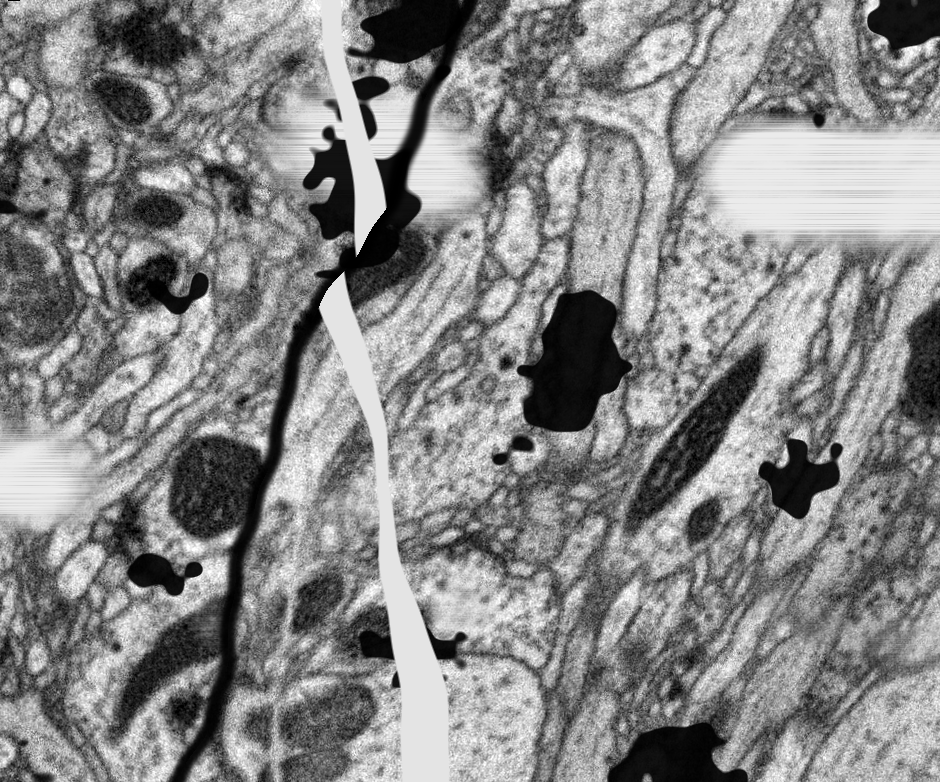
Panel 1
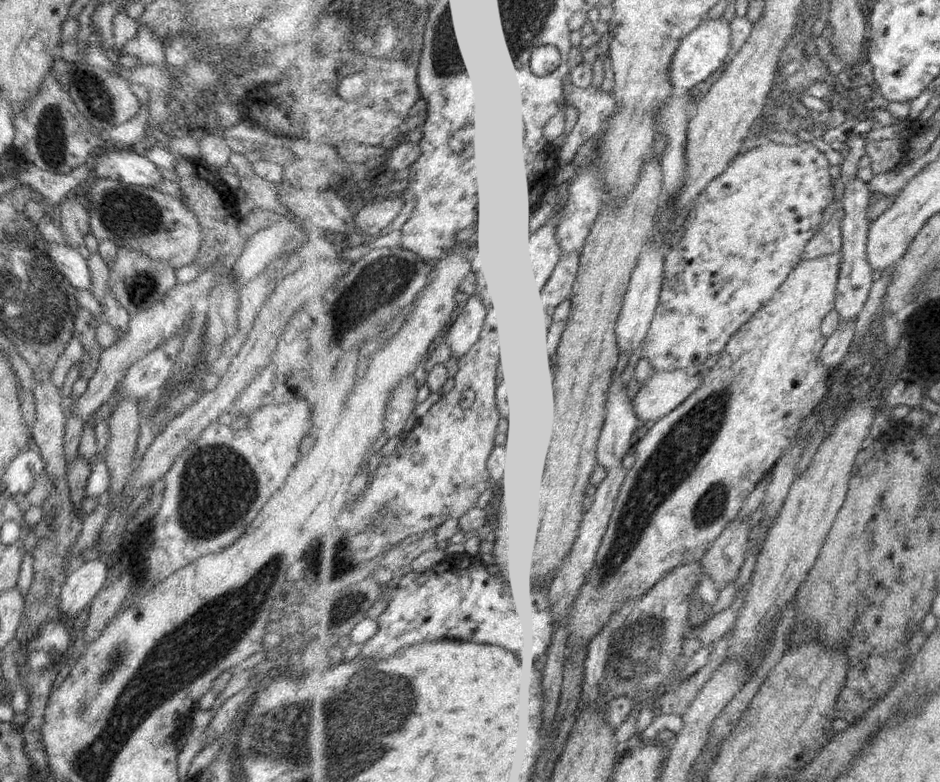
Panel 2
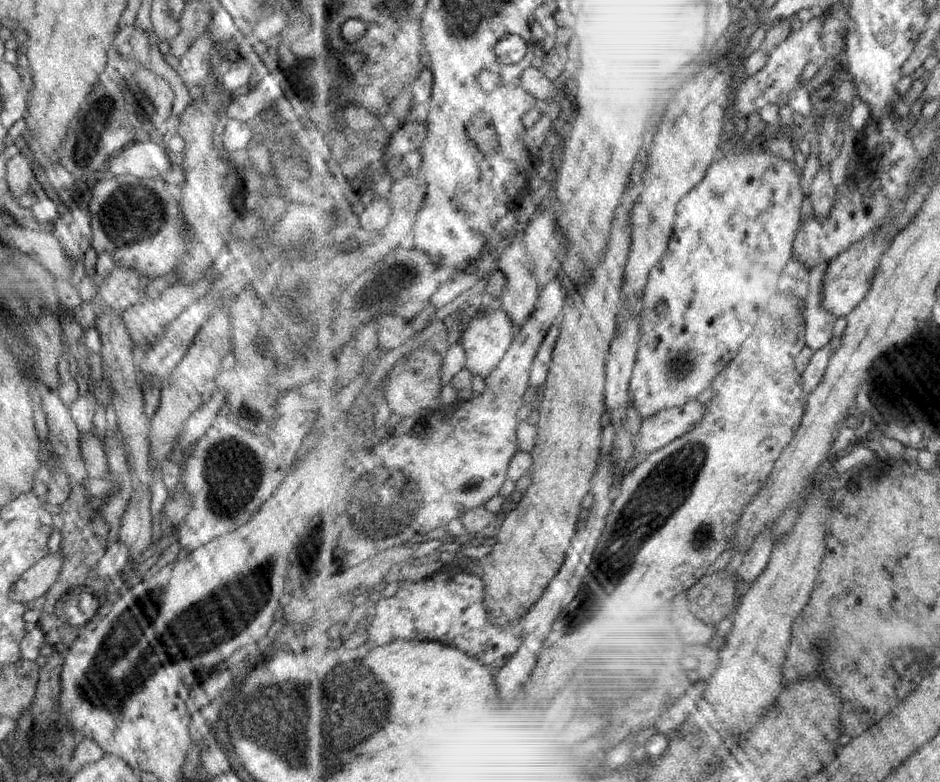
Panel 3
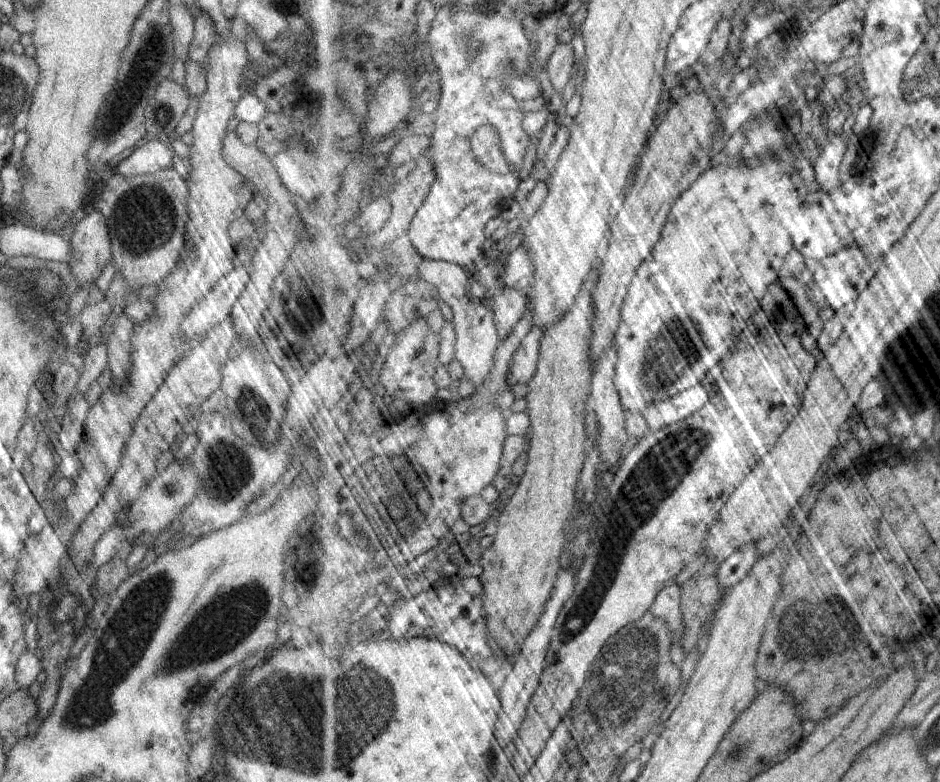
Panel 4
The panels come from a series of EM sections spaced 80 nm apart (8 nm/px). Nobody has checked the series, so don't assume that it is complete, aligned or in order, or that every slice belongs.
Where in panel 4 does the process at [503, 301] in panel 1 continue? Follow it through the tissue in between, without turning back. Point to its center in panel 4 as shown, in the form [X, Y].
[477, 335]

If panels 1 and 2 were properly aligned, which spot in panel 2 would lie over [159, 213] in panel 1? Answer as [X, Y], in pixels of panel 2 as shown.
[139, 210]

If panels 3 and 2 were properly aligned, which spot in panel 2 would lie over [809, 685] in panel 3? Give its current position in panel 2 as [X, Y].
[804, 666]

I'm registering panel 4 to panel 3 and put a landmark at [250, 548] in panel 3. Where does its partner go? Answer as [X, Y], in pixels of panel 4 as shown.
[245, 549]

